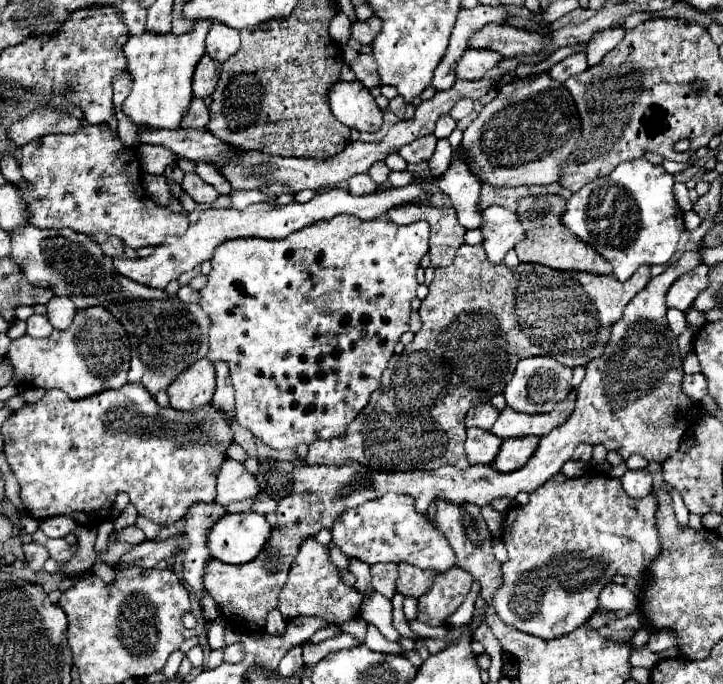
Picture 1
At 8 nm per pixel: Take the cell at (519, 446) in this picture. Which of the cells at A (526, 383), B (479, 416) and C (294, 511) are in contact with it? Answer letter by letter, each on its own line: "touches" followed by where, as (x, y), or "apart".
A: apart
B: apart
C: touches (520, 467)

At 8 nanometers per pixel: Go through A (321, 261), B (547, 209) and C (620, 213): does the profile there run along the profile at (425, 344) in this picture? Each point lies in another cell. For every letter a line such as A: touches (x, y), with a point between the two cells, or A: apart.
A: touches (361, 410)
B: touches (565, 270)
C: touches (632, 275)

